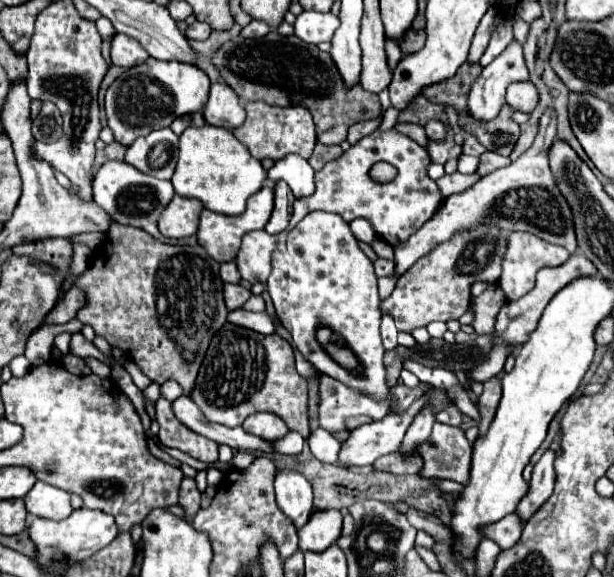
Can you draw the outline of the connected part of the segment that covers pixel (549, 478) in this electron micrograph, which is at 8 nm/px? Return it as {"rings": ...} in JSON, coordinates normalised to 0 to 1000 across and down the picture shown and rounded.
{"rings":[[[899,776],[889,780],[889,787],[876,797],[876,804],[866,815],[866,835],[860,846],[860,856],[847,867],[844,873],[844,891],[847,898],[857,905],[860,894],[866,894],[866,887],[873,880],[879,880],[879,873],[886,873],[886,867],[893,867],[893,860],[899,856],[902,835],[906,835],[906,815],[902,815],[902,797],[906,797],[906,783]]]}

